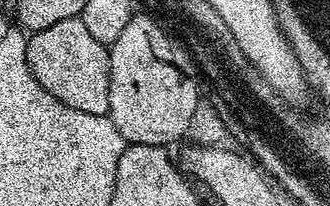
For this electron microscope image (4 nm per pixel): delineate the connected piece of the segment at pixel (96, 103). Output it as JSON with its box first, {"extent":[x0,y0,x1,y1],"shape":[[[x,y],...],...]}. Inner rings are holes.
{"extent":[27,16,111,115],"shape":[[[82,16],[61,19],[45,31],[30,34],[27,39],[27,62],[41,87],[61,99],[65,107],[85,111],[85,115],[109,114],[109,79],[111,78],[111,54],[108,46],[97,43],[85,28]]]}

